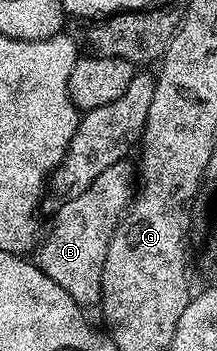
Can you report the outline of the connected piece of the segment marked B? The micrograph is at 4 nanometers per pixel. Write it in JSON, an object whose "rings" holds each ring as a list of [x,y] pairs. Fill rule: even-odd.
{"rings":[[[124,159],[113,163],[113,167],[101,171],[101,175],[97,175],[97,179],[93,179],[91,186],[81,191],[81,195],[66,198],[51,221],[51,230],[48,233],[46,230],[45,236],[38,242],[37,252],[33,257],[35,264],[41,271],[45,271],[45,275],[49,275],[49,279],[53,279],[53,283],[65,287],[65,291],[73,295],[80,307],[88,307],[87,305],[91,304],[94,306],[100,300],[102,267],[105,266],[105,255],[109,250],[110,240],[113,239],[115,229],[118,228],[125,210],[137,192],[137,169],[129,162],[130,160]]]}

